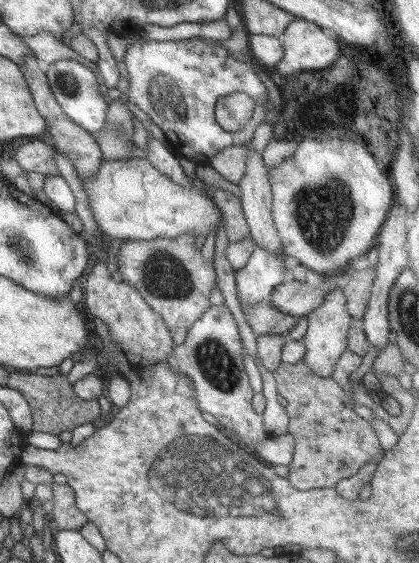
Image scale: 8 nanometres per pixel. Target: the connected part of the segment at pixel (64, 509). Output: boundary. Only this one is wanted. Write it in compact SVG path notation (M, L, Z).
M52 483L54 508L52 517L62 530L80 530L86 525L87 517L78 509L75 502L75 493L67 484Z

